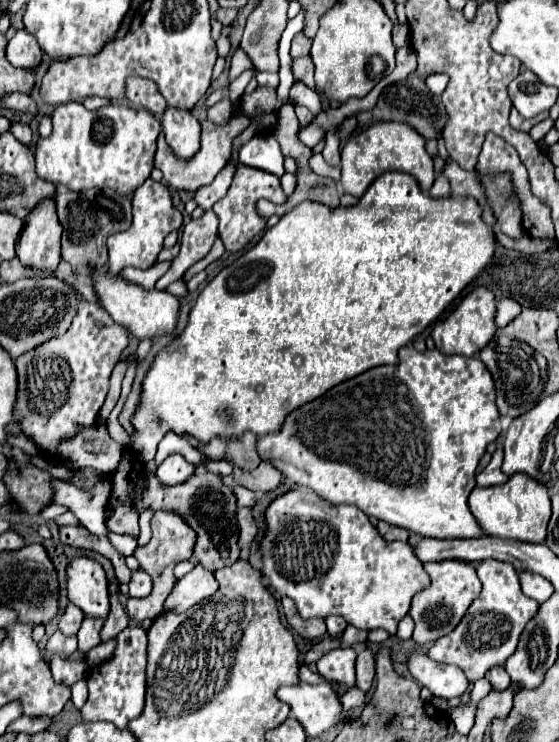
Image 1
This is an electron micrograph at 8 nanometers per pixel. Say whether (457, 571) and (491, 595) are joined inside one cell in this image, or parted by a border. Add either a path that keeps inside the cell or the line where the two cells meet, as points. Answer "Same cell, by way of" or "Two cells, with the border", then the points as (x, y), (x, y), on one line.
Two cells, with the border (450, 633), (460, 623), (470, 604), (481, 592), (482, 585), (477, 575), (476, 566)

